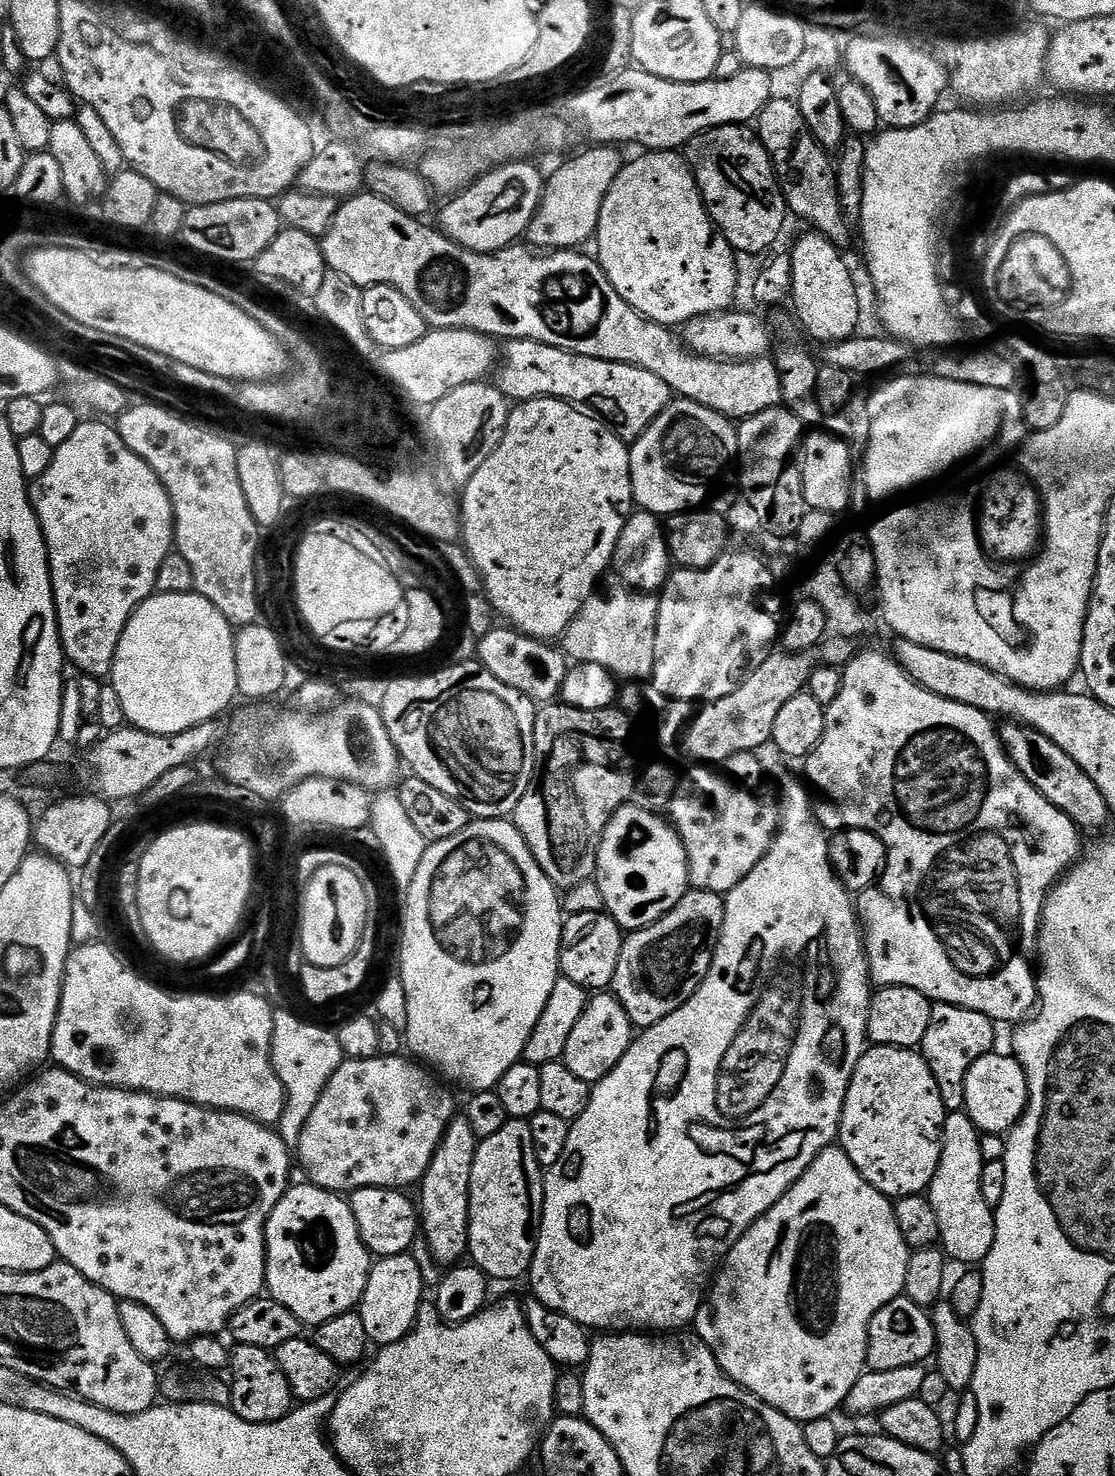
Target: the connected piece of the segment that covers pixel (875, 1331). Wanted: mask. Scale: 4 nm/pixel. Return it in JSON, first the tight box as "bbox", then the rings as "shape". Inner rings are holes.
{"bbox":[867,1296,936,1372],"shape":[[[907,1296],[898,1297],[894,1302],[882,1306],[878,1314],[868,1327],[868,1363],[867,1367],[873,1372],[878,1370],[902,1370],[902,1366],[923,1365],[924,1360],[931,1361],[936,1351],[936,1328],[932,1325],[931,1315],[925,1309],[918,1307],[914,1302],[910,1302]]]}

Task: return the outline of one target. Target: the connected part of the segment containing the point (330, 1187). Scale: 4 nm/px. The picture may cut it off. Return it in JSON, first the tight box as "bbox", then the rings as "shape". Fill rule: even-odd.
{"bbox":[294,1055,458,1194],"shape":[[[378,1055],[374,1058],[366,1058],[365,1060],[345,1059],[344,1063],[338,1066],[338,1070],[334,1074],[334,1078],[330,1078],[326,1090],[322,1090],[322,1098],[318,1098],[318,1104],[314,1106],[314,1110],[310,1110],[310,1118],[306,1118],[306,1126],[302,1126],[302,1134],[294,1146],[295,1159],[296,1156],[300,1159],[300,1164],[304,1167],[305,1174],[308,1175],[305,1177],[311,1183],[316,1184],[319,1188],[324,1188],[328,1192],[335,1192],[337,1194],[351,1194],[360,1188],[395,1188],[397,1190],[408,1190],[411,1184],[412,1187],[419,1185],[420,1180],[426,1174],[426,1170],[434,1158],[434,1154],[438,1150],[438,1146],[442,1142],[445,1130],[457,1115],[458,1104],[456,1108],[455,1098],[439,1084],[439,1082],[441,1083],[439,1079],[436,1079],[437,1081],[432,1080],[433,1073],[427,1067],[421,1066],[415,1059],[404,1059],[405,1057],[403,1055]]]}

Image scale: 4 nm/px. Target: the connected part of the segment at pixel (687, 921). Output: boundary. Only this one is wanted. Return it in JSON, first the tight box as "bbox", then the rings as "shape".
{"bbox":[610,890,723,1029],"shape":[[[689,890],[658,922],[623,937],[610,988],[637,1029],[662,1022],[696,993],[712,965],[723,921],[721,893]]]}

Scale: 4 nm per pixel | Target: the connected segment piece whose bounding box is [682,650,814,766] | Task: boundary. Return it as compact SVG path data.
M776 650L764 657L749 671L744 680L734 690L734 694L726 694L726 698L718 698L711 702L705 703L704 708L693 715L683 737L684 752L690 759L696 760L700 766L720 766L723 765L730 754L739 752L756 752L765 743L766 745L772 738L772 727L774 718L778 718L778 710L790 702L799 692L805 691L808 687L808 679L812 674L814 667L814 658L812 652L786 652Z

